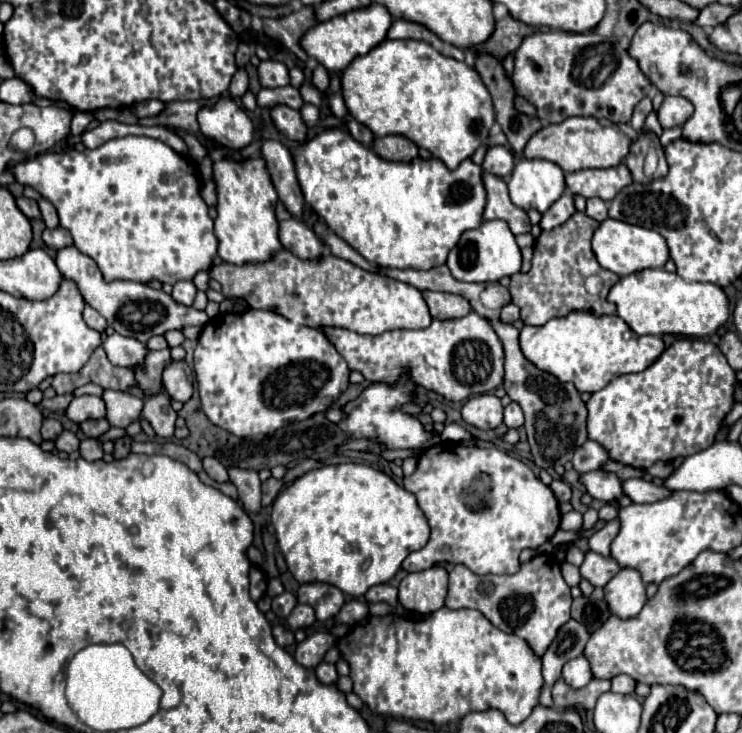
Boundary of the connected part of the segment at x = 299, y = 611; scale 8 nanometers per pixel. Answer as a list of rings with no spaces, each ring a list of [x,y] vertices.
[[[297,604],[293,608],[293,612],[287,618],[287,624],[291,630],[299,630],[299,628],[309,628],[315,622],[315,612],[311,606],[307,604]]]

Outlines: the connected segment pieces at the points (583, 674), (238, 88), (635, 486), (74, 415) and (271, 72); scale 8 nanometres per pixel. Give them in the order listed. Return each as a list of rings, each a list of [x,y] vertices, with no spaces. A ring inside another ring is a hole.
[[[579,656],[575,660],[569,660],[565,666],[563,666],[563,674],[561,678],[575,690],[587,686],[591,682],[591,668],[587,664],[587,658],[585,656]]]
[[[239,70],[231,80],[229,94],[235,98],[241,98],[245,92],[247,92],[247,74],[245,74],[245,70]]]
[[[629,478],[629,480],[623,480],[621,484],[623,484],[623,494],[629,496],[637,504],[663,500],[663,496],[671,494],[671,490],[667,490],[663,486],[655,486],[643,478]]]
[[[75,396],[67,408],[67,416],[77,424],[91,418],[105,418],[105,402],[99,396]]]
[[[263,60],[257,68],[261,86],[265,88],[277,88],[277,86],[287,86],[289,84],[289,70],[283,62],[275,60]]]

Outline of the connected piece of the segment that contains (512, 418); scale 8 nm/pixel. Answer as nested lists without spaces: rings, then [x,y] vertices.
[[[511,402],[507,408],[505,408],[505,426],[507,428],[519,428],[523,426],[523,410],[519,408],[519,404]]]

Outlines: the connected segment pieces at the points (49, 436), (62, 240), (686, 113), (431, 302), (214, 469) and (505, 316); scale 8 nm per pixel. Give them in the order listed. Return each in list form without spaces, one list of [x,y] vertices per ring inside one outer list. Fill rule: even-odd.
[[[53,418],[43,420],[41,434],[43,434],[43,438],[45,438],[45,440],[55,440],[61,432],[63,432],[63,428],[61,428],[61,424],[59,424],[57,420],[53,420]]]
[[[45,228],[43,234],[41,234],[41,240],[43,240],[43,244],[45,244],[49,250],[55,250],[55,252],[73,244],[71,234],[69,234],[65,228],[53,228],[53,230]]]
[[[665,96],[661,108],[657,110],[657,120],[661,128],[675,128],[683,126],[685,120],[691,118],[691,102],[683,100],[681,96]]]
[[[423,292],[423,298],[431,310],[433,318],[463,318],[471,312],[471,304],[467,298],[459,294],[447,294],[447,292]]]
[[[205,458],[203,460],[203,468],[205,472],[215,480],[215,482],[227,482],[229,480],[229,474],[227,474],[227,468],[215,460],[215,458]]]
[[[507,304],[507,306],[503,306],[503,308],[501,308],[501,312],[499,312],[499,318],[501,318],[503,322],[511,324],[511,322],[519,320],[519,308],[517,308],[515,304]]]

